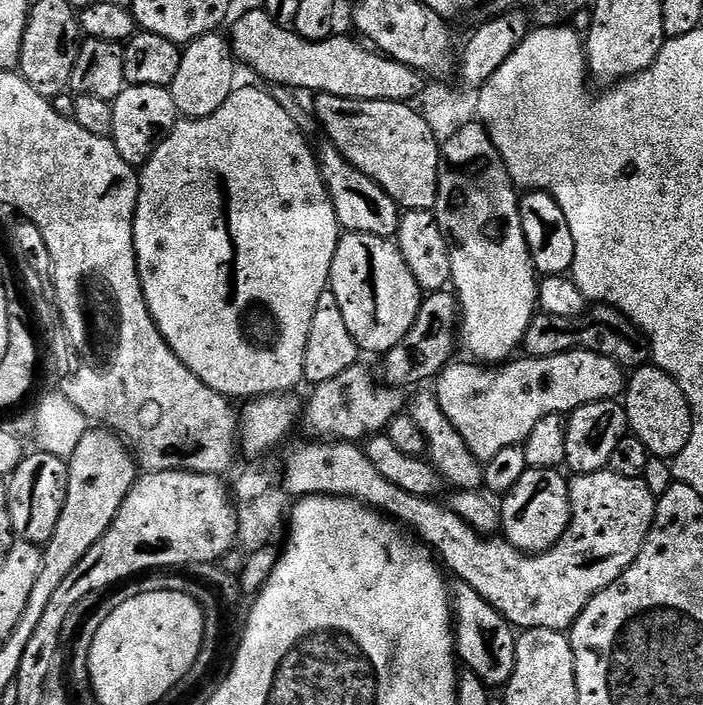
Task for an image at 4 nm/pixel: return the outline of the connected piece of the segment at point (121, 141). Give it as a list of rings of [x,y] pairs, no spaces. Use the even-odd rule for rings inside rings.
[[[134,84],[125,87],[124,92],[118,94],[118,98],[112,101],[112,109],[114,126],[110,139],[114,142],[118,154],[122,154],[124,161],[133,166],[143,166],[178,122],[178,113],[171,91],[158,86]]]

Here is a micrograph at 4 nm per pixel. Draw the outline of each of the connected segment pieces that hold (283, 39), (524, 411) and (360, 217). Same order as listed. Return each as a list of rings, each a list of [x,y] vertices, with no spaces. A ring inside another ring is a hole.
[[[256,6],[253,12],[244,12],[237,18],[230,43],[235,59],[243,67],[245,64],[250,71],[257,72],[269,85],[292,87],[300,94],[312,92],[362,102],[406,104],[417,99],[426,85],[423,75],[371,47],[363,48],[359,39],[340,35],[333,34],[322,42],[310,42],[291,27],[274,22],[263,7]]]
[[[573,350],[557,356],[520,359],[499,366],[452,362],[434,381],[434,395],[442,414],[450,418],[454,430],[466,438],[466,446],[482,462],[506,447],[523,445],[530,430],[550,414],[571,414],[587,404],[623,397],[625,369],[597,352]]]
[[[330,142],[325,143],[324,149],[319,149],[318,159],[320,173],[332,199],[341,229],[344,232],[361,232],[385,238],[395,237],[400,225],[402,209],[394,202],[394,198],[390,198],[390,194],[386,194],[382,186],[378,186],[366,174],[356,169]]]

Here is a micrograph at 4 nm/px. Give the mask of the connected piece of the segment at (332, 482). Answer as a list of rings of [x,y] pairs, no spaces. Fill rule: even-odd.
[[[352,442],[308,443],[312,444],[298,449],[284,468],[284,488],[292,498],[343,496],[349,500],[359,500],[363,505],[374,508],[385,516],[391,516],[396,523],[404,525],[411,535],[423,541],[438,557],[439,563],[449,573],[452,571],[456,575],[455,579],[459,583],[474,586],[474,590],[478,590],[478,594],[482,594],[482,598],[486,598],[486,602],[490,602],[490,606],[494,606],[494,610],[505,616],[508,623],[517,630],[545,628],[567,633],[578,614],[586,610],[590,598],[606,590],[606,586],[613,584],[631,566],[634,558],[638,558],[656,513],[657,497],[650,494],[642,478],[622,478],[622,474],[614,474],[610,470],[576,474],[571,477],[568,486],[572,513],[562,538],[550,550],[529,554],[520,552],[503,538],[489,538],[475,532],[439,499],[406,494],[406,490],[398,490],[394,482],[386,482],[386,478],[382,478],[382,474],[374,470],[374,462],[370,462],[363,447]]]

